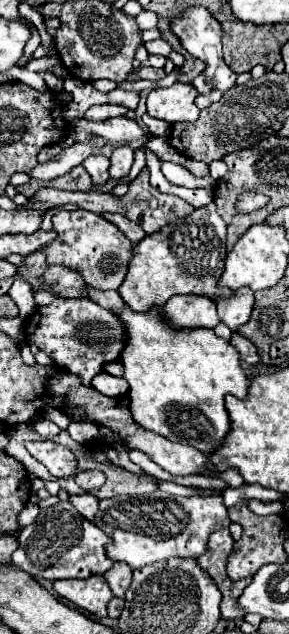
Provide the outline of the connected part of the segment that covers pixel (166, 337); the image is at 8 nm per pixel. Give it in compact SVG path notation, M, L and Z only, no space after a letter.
M132 309L118 311L118 315L128 323L128 351L124 351L124 377L130 383L128 399L134 421L144 429L154 431L174 443L186 443L198 451L212 455L230 433L230 419L224 407L224 397L234 395L238 399L248 397L248 379L240 367L238 351L224 339L216 337L212 329L198 331L172 331L162 319L160 311L152 309L148 315L138 315Z

